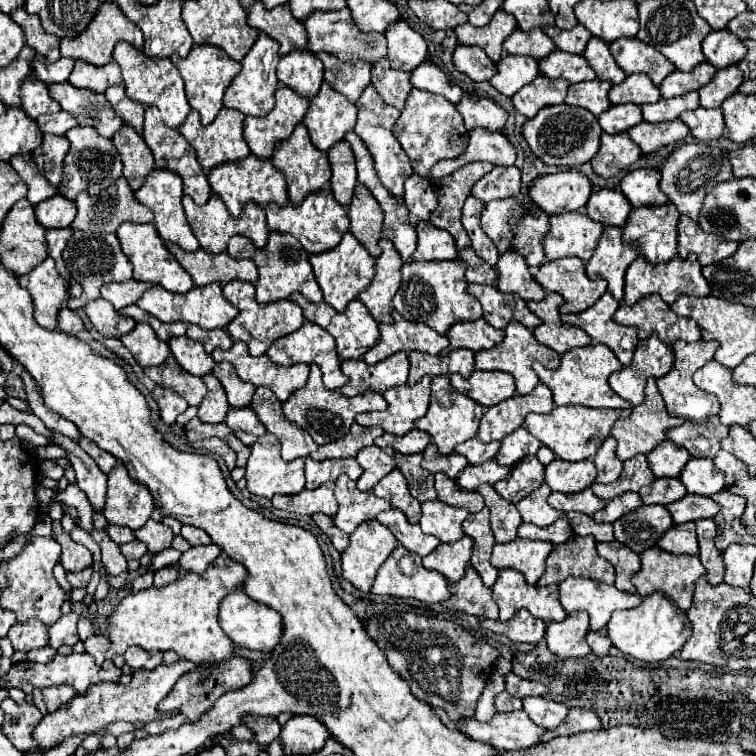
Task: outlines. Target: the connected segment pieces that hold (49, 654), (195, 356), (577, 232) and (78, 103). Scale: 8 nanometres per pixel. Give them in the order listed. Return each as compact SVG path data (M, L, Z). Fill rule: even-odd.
M48 645L48 647L42 647L42 649L30 651L28 653L28 661L32 661L32 663L44 663L46 665L46 661L52 661L52 657L56 657L56 655L58 655L58 651Z
M172 337L168 345L180 367L192 375L202 377L210 373L216 365L214 359L204 351L204 347L198 341L192 341L190 337Z
M562 213L550 217L550 233L544 239L544 251L548 259L580 257L588 261L596 251L596 241L604 231L604 225L592 221L582 213Z
M70 83L50 85L50 97L60 103L60 107L72 113L80 125L94 127L102 137L112 139L114 133L124 125L114 113L104 95L86 89L76 89Z

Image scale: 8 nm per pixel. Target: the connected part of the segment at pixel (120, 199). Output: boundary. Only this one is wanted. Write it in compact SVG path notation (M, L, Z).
M120 177L104 195L100 197L90 197L88 193L80 193L76 197L76 207L78 207L78 213L76 213L76 219L72 221L72 229L80 229L80 231L94 231L94 233L116 233L118 227L126 221L132 221L132 223L152 223L154 221L154 215L148 213L148 207L140 205L134 197L134 191L128 187L126 179Z

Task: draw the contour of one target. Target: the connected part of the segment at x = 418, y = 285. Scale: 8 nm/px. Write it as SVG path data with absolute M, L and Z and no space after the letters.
M414 261L402 267L402 283L398 293L394 295L394 309L408 321L426 323L440 335L446 335L448 329L458 321L474 321L482 317L480 303L468 295L466 279L464 279L466 265L460 261L436 261L424 263Z

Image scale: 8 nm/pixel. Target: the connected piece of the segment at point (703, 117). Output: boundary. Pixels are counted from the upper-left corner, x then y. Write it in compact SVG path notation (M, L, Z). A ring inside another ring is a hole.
M698 107L694 111L686 111L680 119L690 127L692 135L700 141L716 141L724 135L724 117L722 109L704 109Z

